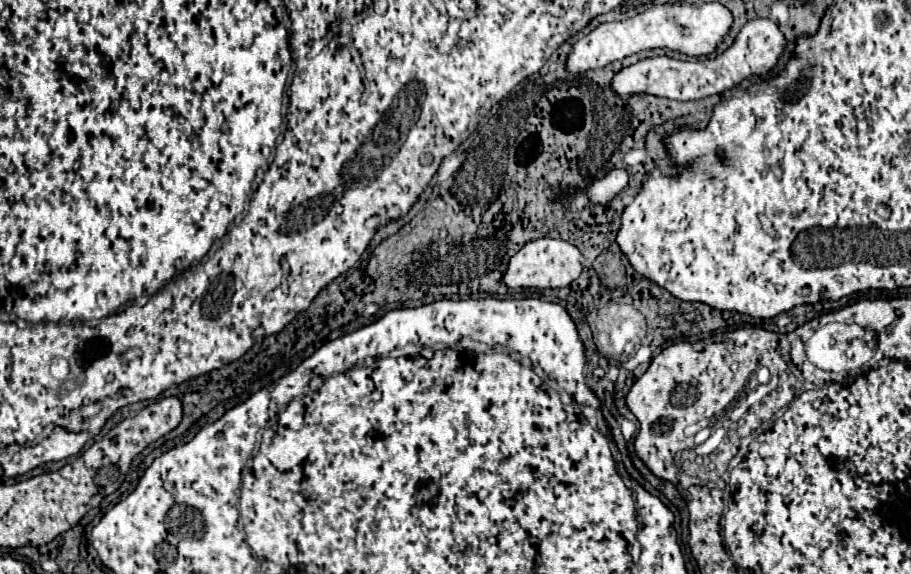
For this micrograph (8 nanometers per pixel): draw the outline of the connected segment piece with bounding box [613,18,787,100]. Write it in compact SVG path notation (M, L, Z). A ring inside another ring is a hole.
M767 18L751 20L743 26L739 36L735 38L735 44L729 50L725 50L721 56L713 60L703 60L703 62L679 62L667 56L647 58L629 68L623 68L613 78L613 90L621 98L647 92L647 94L655 94L663 98L673 98L673 100L699 100L711 94L721 94L723 90L737 86L745 78L765 76L769 70L775 68L785 46L787 46L787 40L775 22Z

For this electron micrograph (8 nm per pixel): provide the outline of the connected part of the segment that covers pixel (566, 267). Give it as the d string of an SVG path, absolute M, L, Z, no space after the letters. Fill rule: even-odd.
M539 238L527 242L511 260L501 276L507 288L565 288L582 273L581 253L573 244L555 238Z

